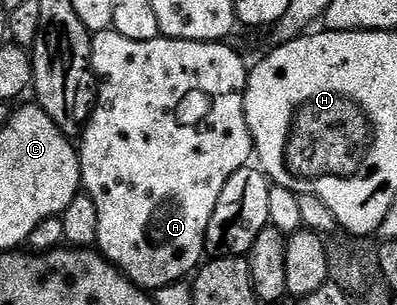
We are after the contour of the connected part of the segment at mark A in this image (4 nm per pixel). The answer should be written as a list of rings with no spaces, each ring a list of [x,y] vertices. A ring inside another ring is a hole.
[[[114,29],[96,31],[92,34],[91,70],[95,72],[97,80],[97,94],[95,107],[91,111],[91,120],[84,127],[77,143],[79,177],[82,190],[91,198],[93,205],[97,205],[98,250],[140,289],[154,289],[186,280],[188,278],[186,275],[190,276],[204,262],[205,233],[209,229],[209,217],[213,217],[213,209],[217,209],[217,197],[221,197],[225,181],[229,181],[229,177],[233,177],[237,169],[252,162],[255,143],[251,140],[251,130],[243,108],[243,90],[247,87],[249,67],[248,64],[243,64],[243,58],[240,52],[223,41],[198,43],[162,37],[153,41],[129,41],[129,37],[121,37],[121,33],[117,33]]]

